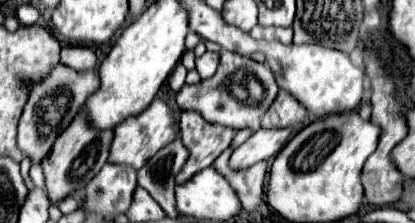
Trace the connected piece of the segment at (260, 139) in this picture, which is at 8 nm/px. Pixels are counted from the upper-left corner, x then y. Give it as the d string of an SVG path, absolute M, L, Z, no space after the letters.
M259 129L231 153L229 167L233 171L243 171L259 161L267 161L275 157L289 139L291 129Z

